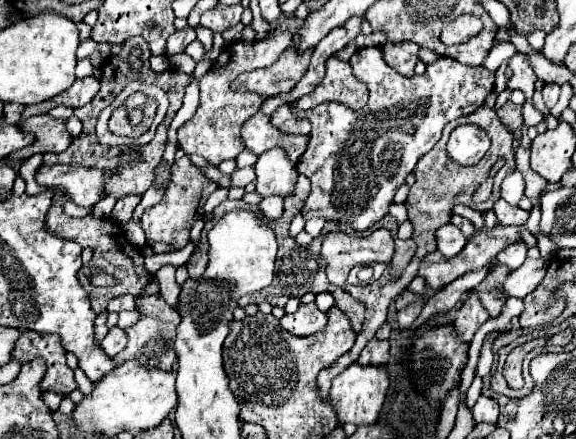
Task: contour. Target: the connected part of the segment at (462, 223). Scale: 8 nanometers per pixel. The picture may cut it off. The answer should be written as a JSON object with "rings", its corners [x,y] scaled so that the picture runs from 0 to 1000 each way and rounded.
{"rings":[[[788,490],[788,494],[785,494],[785,508],[788,508],[788,513],[806,531],[806,540],[813,540],[813,544],[819,544],[819,535],[826,531],[823,513],[819,513],[813,499],[799,494],[799,490]]]}

